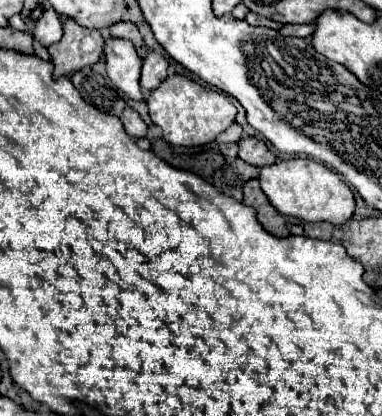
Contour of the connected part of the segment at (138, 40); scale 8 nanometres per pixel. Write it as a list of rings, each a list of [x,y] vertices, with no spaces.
[[[120,20],[120,22],[116,22],[114,26],[110,26],[108,30],[110,30],[110,36],[112,36],[112,38],[130,40],[130,42],[134,44],[134,48],[138,50],[138,54],[140,54],[142,58],[146,56],[144,38],[142,38],[142,34],[140,34],[140,30],[138,30],[136,24],[132,24],[132,22],[128,22],[128,20]]]

